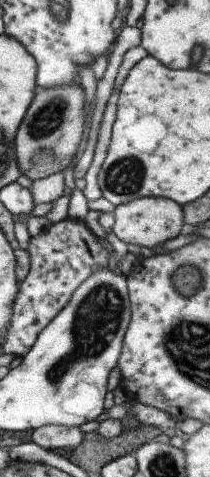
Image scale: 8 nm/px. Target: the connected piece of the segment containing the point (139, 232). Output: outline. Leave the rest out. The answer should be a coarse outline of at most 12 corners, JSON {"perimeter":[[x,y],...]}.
{"perimeter":[[144,197],[115,207],[111,230],[154,248],[187,228],[180,204]]}

